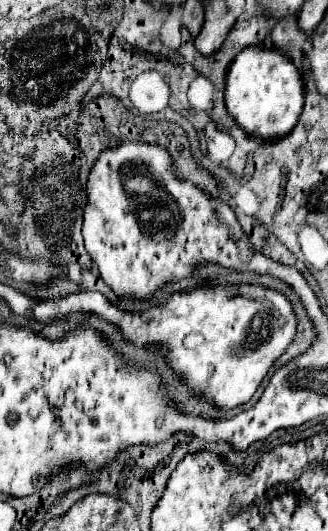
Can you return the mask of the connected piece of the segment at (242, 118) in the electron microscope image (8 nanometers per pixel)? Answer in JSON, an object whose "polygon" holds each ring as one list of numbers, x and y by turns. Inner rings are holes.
{"polygon":[[249,46,237,56,237,60,233,60,229,68,225,106,247,134,261,140,277,140,295,128,303,108,303,92,305,88,301,76,287,56,275,48,267,50,263,46]]}

